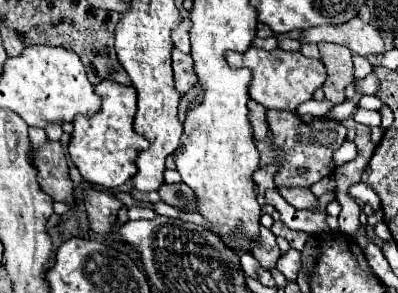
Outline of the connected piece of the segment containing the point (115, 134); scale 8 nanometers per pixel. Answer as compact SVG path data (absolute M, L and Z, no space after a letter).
M102 80L96 86L96 92L102 96L102 108L96 114L78 114L74 118L74 134L68 152L86 182L102 188L118 188L136 174L136 156L142 150L150 148L150 142L134 132L138 96L134 86L122 86L112 80Z

